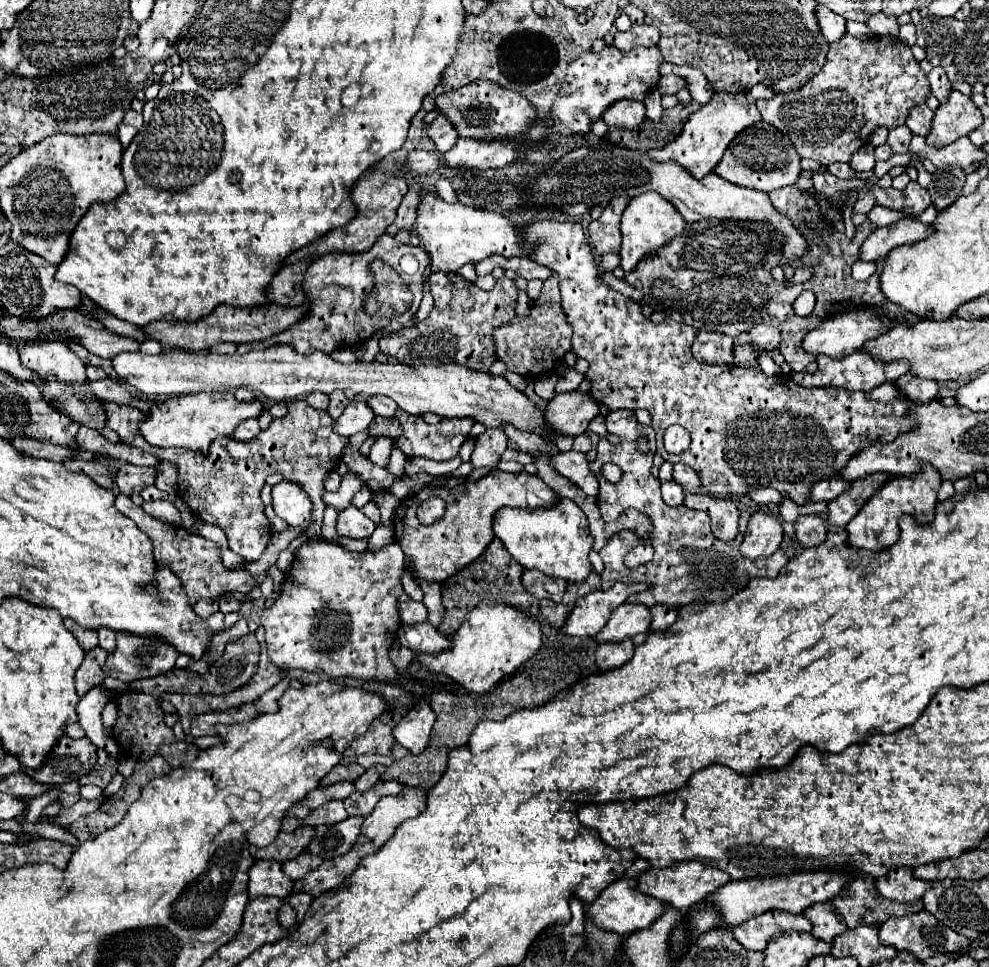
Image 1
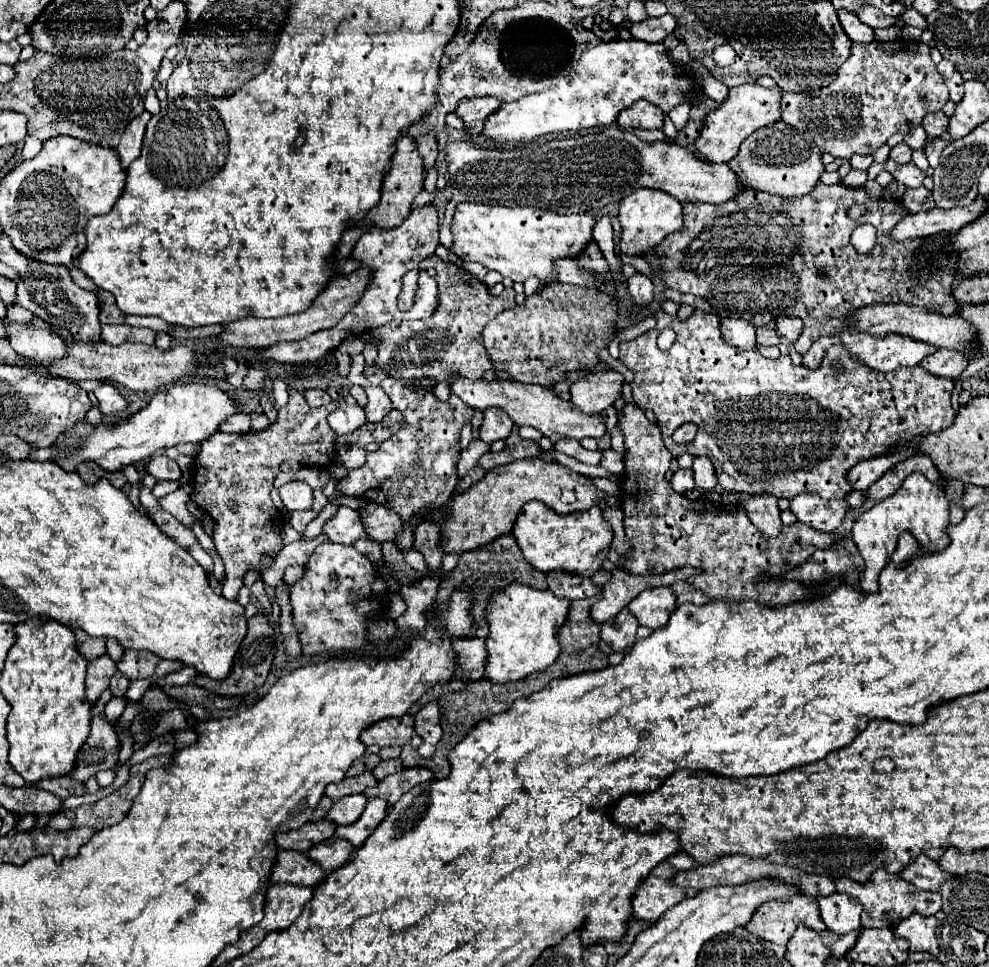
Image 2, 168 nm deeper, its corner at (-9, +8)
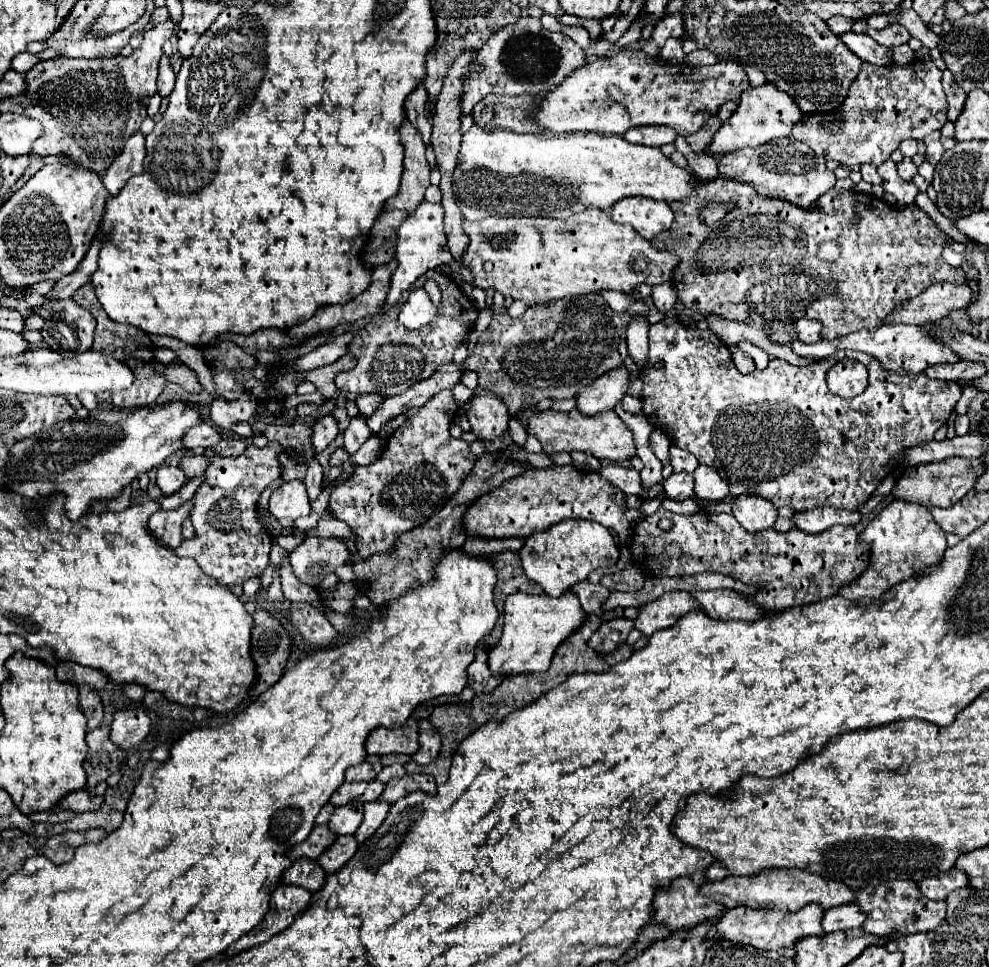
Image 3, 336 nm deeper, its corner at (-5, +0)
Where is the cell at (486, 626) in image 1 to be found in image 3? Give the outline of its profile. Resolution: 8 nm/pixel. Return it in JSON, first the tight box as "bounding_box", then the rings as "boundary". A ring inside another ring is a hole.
{"bounding_box":[489,591,587,673],"boundary":[[[567,591],[565,595],[553,599],[549,595],[525,595],[515,593],[509,595],[505,601],[505,627],[503,635],[489,651],[489,667],[493,673],[533,673],[533,671],[547,671],[551,665],[551,657],[555,649],[571,635],[575,633],[583,623],[587,615],[581,611],[581,603],[577,595]]]}

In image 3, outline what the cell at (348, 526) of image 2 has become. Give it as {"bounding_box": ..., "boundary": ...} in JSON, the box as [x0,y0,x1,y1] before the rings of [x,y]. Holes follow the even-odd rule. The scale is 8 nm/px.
{"bounding_box":[289,537,349,589],"boundary":[[[307,537],[289,555],[289,563],[293,567],[295,577],[313,589],[317,589],[329,573],[345,565],[347,559],[349,549],[343,545],[341,539],[321,539],[321,537]]]}

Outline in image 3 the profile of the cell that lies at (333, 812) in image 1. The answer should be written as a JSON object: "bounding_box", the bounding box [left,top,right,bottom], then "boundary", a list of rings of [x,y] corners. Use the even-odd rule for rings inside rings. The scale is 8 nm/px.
{"bounding_box":[329,801,363,835],"boundary":[[[357,801],[357,809],[343,805],[343,807],[337,807],[335,813],[331,815],[329,829],[335,835],[349,835],[349,833],[353,835],[361,825],[361,819],[363,819],[363,803]]]}

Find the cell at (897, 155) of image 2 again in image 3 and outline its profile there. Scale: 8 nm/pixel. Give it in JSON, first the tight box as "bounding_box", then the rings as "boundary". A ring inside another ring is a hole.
{"bounding_box":[899,159,917,181],"boundary":[[[903,159],[899,165],[899,175],[905,179],[905,181],[911,181],[915,175],[917,175],[917,167],[911,159]]]}

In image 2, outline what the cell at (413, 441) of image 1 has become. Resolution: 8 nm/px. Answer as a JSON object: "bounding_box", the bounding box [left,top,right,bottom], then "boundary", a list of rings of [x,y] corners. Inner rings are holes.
{"bounding_box":[339,377,473,549],"boundary":[[[385,377],[381,381],[381,387],[391,397],[393,407],[405,415],[405,423],[377,451],[367,455],[363,467],[349,471],[347,477],[339,481],[339,489],[343,491],[343,495],[365,497],[385,505],[387,509],[393,509],[405,523],[403,535],[399,537],[399,545],[403,549],[409,549],[413,545],[413,535],[409,535],[407,525],[409,515],[419,509],[441,507],[451,497],[451,493],[459,483],[457,479],[457,461],[461,455],[459,433],[461,427],[471,421],[473,409],[465,407],[465,403],[461,403],[461,399],[457,399],[455,395],[451,395],[449,401],[439,403],[433,397],[433,393],[421,395],[409,391],[405,383],[397,383],[397,379],[391,377]]]}

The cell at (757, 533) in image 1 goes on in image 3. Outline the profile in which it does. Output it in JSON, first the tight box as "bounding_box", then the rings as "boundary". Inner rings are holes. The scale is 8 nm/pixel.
{"bounding_box":[733,493,777,533],"boundary":[[[741,493],[733,499],[733,515],[741,527],[755,533],[765,527],[773,527],[777,509],[769,499],[761,499],[751,493]]]}

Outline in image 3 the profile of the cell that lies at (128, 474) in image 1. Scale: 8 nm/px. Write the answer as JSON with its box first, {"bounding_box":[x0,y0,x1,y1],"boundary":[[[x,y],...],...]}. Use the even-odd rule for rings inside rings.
{"bounding_box":[157,465,187,495],"boundary":[[[161,465],[157,469],[157,485],[163,491],[163,495],[173,495],[185,485],[185,481],[187,481],[187,475],[179,467]]]}

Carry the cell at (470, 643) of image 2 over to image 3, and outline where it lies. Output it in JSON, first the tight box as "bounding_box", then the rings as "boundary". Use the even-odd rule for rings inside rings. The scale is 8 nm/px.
{"bounding_box":[467,649,501,693],"boundary":[[[479,649],[479,655],[475,655],[475,661],[471,665],[473,681],[467,681],[467,687],[471,687],[475,693],[489,693],[501,683],[501,675],[493,675],[487,665],[487,651]]]}

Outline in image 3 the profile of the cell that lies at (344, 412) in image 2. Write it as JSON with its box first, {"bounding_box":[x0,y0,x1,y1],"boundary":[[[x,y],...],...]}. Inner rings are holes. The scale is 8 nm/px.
{"bounding_box":[311,415,339,453],"boundary":[[[327,415],[323,417],[315,427],[313,427],[313,433],[311,433],[311,445],[313,445],[313,451],[315,453],[321,453],[335,437],[337,437],[339,429],[337,429],[337,421]]]}

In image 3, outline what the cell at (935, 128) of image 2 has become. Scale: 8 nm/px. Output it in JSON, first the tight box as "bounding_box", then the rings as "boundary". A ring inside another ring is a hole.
{"bounding_box":[923,131,945,165],"boundary":[[[935,131],[933,135],[927,135],[927,139],[923,141],[925,147],[927,147],[927,151],[925,151],[925,159],[927,159],[931,165],[937,165],[939,159],[943,157],[943,153],[945,153],[945,149],[943,149],[939,137],[941,137],[941,133]]]}

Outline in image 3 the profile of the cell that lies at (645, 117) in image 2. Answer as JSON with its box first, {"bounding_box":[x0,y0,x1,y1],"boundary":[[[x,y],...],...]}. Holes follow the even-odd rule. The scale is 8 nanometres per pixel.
{"bounding_box":[623,127,677,147],"boundary":[[[635,127],[633,131],[627,131],[623,135],[629,143],[637,145],[649,145],[649,147],[663,147],[667,143],[675,143],[677,133],[669,127]]]}

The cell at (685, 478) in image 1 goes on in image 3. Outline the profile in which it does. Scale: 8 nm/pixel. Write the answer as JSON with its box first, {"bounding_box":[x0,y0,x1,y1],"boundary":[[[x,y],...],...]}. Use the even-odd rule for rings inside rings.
{"bounding_box":[693,465,729,501],"boundary":[[[699,465],[693,473],[695,477],[695,497],[701,501],[723,501],[729,495],[729,485],[721,475],[707,465]]]}

